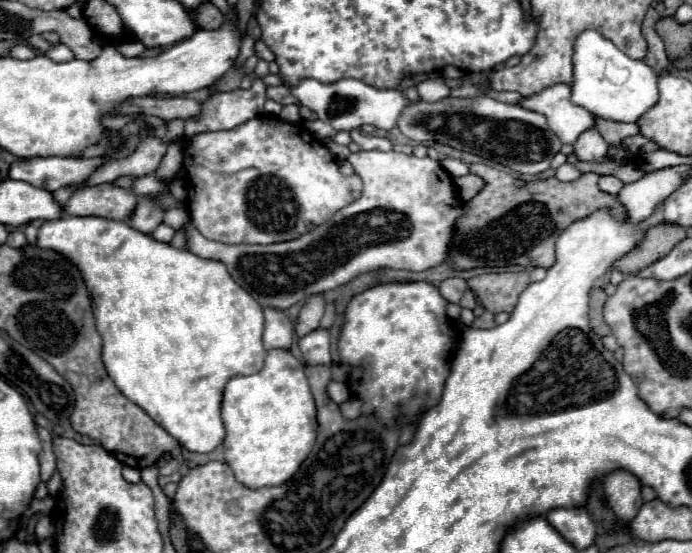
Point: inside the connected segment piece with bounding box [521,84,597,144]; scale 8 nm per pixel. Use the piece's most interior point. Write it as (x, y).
(567, 121)

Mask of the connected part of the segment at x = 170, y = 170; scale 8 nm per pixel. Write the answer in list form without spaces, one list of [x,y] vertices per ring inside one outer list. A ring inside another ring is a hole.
[[[171,142],[159,168],[155,170],[155,176],[159,180],[175,180],[181,166],[183,166],[183,146],[181,142]]]

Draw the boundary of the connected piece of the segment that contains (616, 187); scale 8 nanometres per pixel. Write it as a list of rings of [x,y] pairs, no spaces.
[[[603,175],[599,177],[598,186],[603,192],[617,195],[624,184],[618,183],[618,179],[612,175]]]

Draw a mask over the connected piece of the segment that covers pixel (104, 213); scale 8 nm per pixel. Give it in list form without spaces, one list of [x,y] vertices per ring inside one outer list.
[[[113,182],[85,186],[73,192],[63,204],[67,216],[101,216],[111,220],[129,220],[135,212],[139,198],[127,190],[113,186]]]

